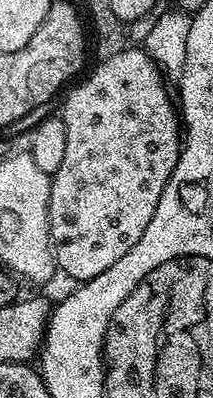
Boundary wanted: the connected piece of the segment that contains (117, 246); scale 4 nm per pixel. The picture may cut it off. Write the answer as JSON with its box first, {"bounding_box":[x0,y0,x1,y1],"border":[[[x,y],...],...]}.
{"bounding_box":[48,49,182,281],"border":[[[125,49],[96,65],[92,72],[89,70],[79,82],[69,86],[63,96],[66,154],[58,173],[50,176],[48,232],[52,252],[57,268],[75,281],[106,273],[114,261],[122,261],[138,245],[146,225],[150,225],[150,217],[154,217],[154,209],[158,209],[158,197],[162,197],[162,189],[166,189],[166,181],[170,181],[170,173],[178,165],[182,146],[182,119],[177,104],[173,96],[168,96],[164,72],[147,51]]]}

